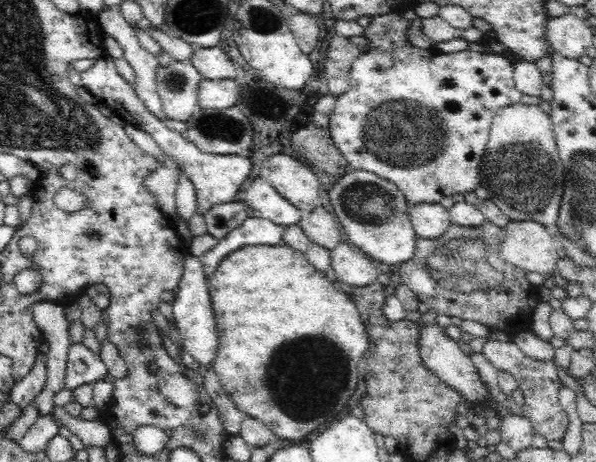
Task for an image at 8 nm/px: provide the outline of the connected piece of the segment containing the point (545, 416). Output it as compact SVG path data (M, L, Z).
M512 339L506 343L502 341L486 341L484 343L483 354L499 372L512 374L516 380L517 388L520 389L524 397L523 415L528 417L533 425L533 433L540 433L552 441L552 439L562 439L567 433L568 416L562 409L559 402L559 389L562 385L558 379L556 365L553 360L538 361L528 357Z

